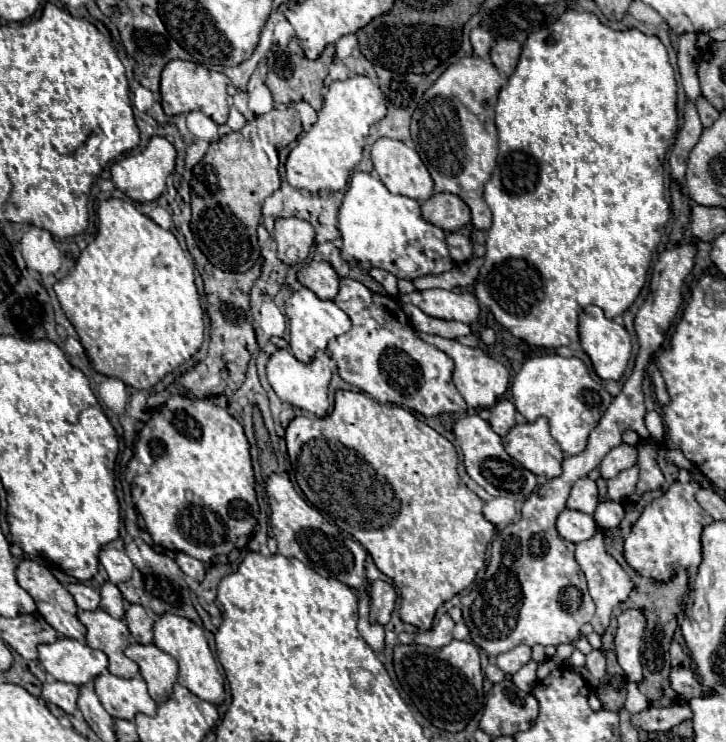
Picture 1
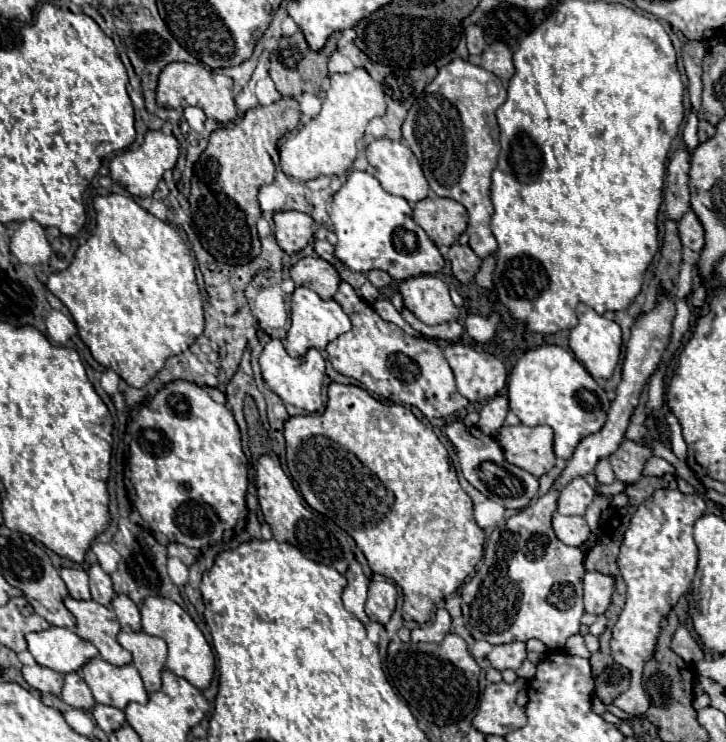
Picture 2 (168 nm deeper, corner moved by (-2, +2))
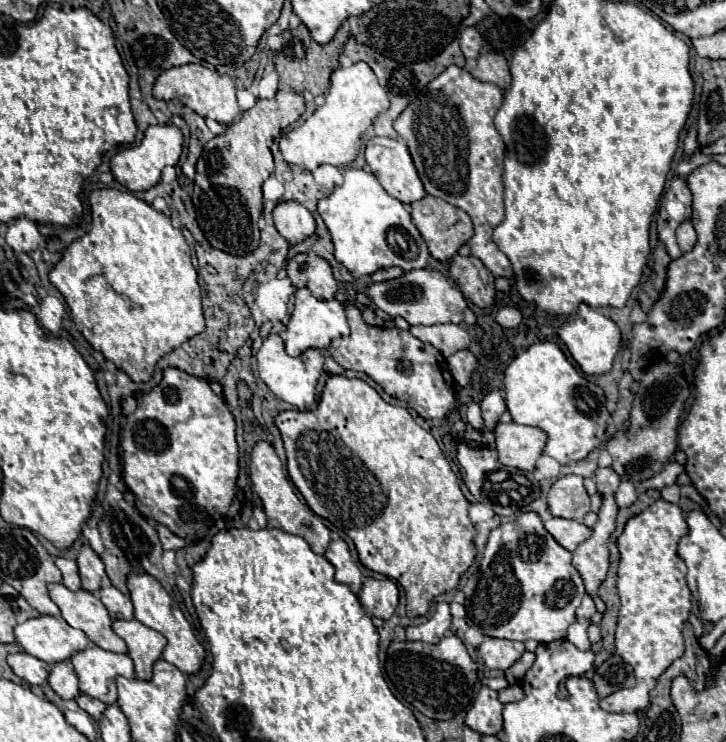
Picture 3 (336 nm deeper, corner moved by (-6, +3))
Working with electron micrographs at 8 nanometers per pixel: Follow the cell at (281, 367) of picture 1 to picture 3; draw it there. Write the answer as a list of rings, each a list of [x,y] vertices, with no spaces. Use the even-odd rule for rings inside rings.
[[[270,334],[262,348],[258,350],[256,354],[258,358],[258,374],[262,378],[262,382],[268,386],[270,392],[274,392],[280,400],[296,406],[298,410],[306,410],[306,408],[312,408],[314,406],[314,400],[316,400],[316,382],[318,382],[318,376],[322,372],[322,364],[324,364],[324,356],[320,354],[320,350],[306,350],[302,352],[300,356],[292,358],[286,354],[284,350],[284,342],[278,334]]]

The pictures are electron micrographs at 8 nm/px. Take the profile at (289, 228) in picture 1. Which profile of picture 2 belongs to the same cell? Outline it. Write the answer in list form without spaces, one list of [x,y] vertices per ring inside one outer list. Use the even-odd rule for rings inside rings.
[[[280,211],[274,215],[274,235],[280,249],[288,255],[302,251],[316,233],[316,223],[310,215],[300,211]]]

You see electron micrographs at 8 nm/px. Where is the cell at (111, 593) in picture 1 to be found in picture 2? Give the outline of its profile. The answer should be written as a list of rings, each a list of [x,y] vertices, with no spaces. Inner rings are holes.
[[[92,565],[88,569],[88,577],[90,577],[90,593],[92,599],[98,601],[100,605],[110,605],[116,597],[116,591],[112,587],[112,579],[108,573],[104,573],[104,569],[100,565]]]

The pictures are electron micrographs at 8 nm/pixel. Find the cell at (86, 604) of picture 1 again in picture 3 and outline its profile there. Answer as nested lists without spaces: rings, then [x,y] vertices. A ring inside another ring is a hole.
[[[56,558],[54,564],[62,572],[62,578],[64,578],[62,584],[66,588],[70,588],[70,590],[80,590],[80,576],[78,576],[76,562],[74,560],[68,560],[68,558]]]

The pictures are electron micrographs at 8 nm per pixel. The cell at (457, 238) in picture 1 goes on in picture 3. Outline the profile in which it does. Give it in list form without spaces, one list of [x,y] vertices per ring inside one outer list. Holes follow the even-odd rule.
[[[456,254],[450,262],[450,276],[454,278],[456,286],[478,308],[488,308],[494,304],[496,288],[494,276],[486,270],[486,266],[474,256],[460,256]]]

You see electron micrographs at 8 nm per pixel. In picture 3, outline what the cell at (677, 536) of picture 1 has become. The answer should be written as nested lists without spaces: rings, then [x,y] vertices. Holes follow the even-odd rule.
[[[656,500],[638,516],[626,522],[624,532],[618,536],[616,544],[620,550],[618,564],[618,596],[620,596],[620,618],[616,628],[616,654],[624,658],[636,670],[636,686],[630,690],[618,690],[608,698],[600,700],[600,706],[606,712],[638,712],[648,708],[650,690],[656,686],[656,680],[664,674],[664,670],[684,654],[684,638],[682,626],[690,614],[690,590],[686,584],[686,566],[684,560],[676,554],[676,546],[680,536],[688,532],[686,516],[680,506],[670,504],[666,500]]]

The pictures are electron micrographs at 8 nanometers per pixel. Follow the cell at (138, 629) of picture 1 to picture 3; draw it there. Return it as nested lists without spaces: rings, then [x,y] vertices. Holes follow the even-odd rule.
[[[104,586],[96,592],[96,596],[100,596],[102,604],[108,608],[110,616],[114,620],[132,620],[134,618],[134,608],[128,596],[124,596],[120,590],[116,590],[114,586]]]

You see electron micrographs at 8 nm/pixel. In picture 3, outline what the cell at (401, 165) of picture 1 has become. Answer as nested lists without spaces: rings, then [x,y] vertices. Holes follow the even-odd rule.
[[[378,136],[372,138],[366,144],[366,162],[376,180],[392,198],[412,204],[426,196],[426,190],[402,140]]]

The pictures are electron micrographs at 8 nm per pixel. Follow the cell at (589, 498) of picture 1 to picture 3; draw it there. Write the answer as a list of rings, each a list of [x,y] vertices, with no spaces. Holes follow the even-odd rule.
[[[574,474],[558,478],[548,492],[548,508],[552,516],[580,522],[590,512],[590,496],[586,494],[584,478]]]

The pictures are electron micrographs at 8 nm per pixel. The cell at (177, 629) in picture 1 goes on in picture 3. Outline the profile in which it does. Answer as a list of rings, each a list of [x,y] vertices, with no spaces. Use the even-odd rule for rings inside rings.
[[[130,572],[126,576],[126,586],[130,590],[130,600],[134,604],[134,618],[140,620],[142,624],[146,624],[148,628],[152,628],[152,630],[156,630],[156,632],[160,632],[160,634],[166,636],[168,644],[162,650],[162,658],[166,662],[174,664],[180,672],[194,674],[202,666],[206,652],[200,646],[200,642],[196,640],[196,636],[194,636],[188,620],[180,612],[178,604],[168,596],[168,592],[162,588],[162,584],[154,576],[150,576],[146,572]]]

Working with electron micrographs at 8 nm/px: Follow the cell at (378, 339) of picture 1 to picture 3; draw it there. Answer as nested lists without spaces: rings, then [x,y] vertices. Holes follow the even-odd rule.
[[[352,302],[346,306],[346,314],[350,334],[332,340],[328,346],[328,352],[342,368],[368,374],[386,394],[406,402],[426,420],[440,420],[454,408],[454,378],[448,372],[446,358],[434,346],[424,344],[410,332],[398,328],[386,330],[380,326],[366,326],[360,308]]]

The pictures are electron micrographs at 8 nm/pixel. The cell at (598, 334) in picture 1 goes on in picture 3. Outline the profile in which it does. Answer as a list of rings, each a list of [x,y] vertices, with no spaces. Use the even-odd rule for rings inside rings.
[[[580,304],[580,312],[576,318],[570,318],[560,324],[558,336],[584,374],[606,374],[612,368],[614,356],[620,348],[620,328],[610,318],[586,304]]]

